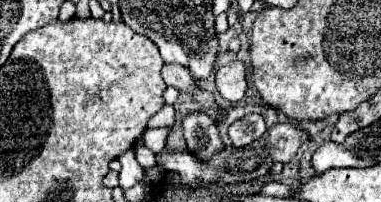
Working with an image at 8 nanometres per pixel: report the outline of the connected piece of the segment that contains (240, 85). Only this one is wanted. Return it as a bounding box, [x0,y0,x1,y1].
[215,61,247,103]

